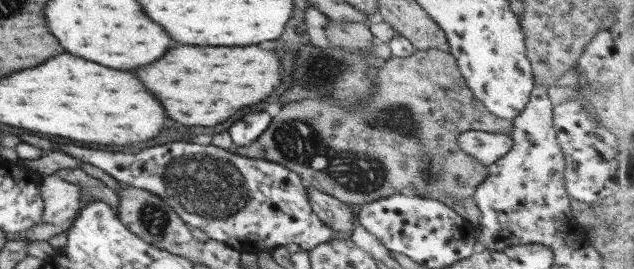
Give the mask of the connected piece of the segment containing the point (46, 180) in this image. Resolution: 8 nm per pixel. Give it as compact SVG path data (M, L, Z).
M53 174L43 176L39 190L44 202L43 223L59 224L79 214L83 192L83 188L79 185L68 183Z

